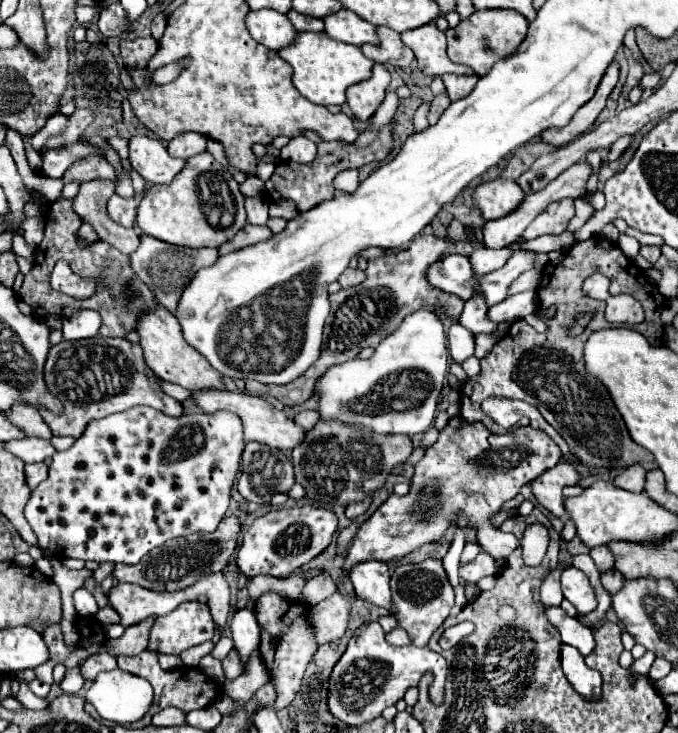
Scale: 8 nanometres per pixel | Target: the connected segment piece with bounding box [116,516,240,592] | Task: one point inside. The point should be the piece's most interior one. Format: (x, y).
(177, 564)

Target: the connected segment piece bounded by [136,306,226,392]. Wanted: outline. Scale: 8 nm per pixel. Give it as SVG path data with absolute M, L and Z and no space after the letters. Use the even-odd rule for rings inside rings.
M158 306L156 312L148 312L146 316L140 318L136 330L138 330L140 338L142 338L140 346L144 348L146 364L162 380L178 384L178 386L182 386L182 388L186 388L190 392L202 392L206 388L226 390L226 386L222 384L222 374L214 372L214 368L210 368L208 360L204 360L198 352L194 352L194 348L190 348L190 344L186 344L186 340L182 338L182 332L180 332L180 324L178 324L174 314L170 314L162 306Z

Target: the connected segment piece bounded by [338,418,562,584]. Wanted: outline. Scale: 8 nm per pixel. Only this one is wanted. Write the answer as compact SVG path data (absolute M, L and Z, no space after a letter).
M452 418L440 432L436 444L430 446L414 466L410 492L406 496L392 494L366 522L360 524L348 546L346 562L342 566L344 574L338 578L338 584L348 578L354 564L368 560L390 562L406 556L422 544L442 540L444 532L456 526L460 514L476 526L476 538L484 552L494 560L506 558L518 546L518 540L514 534L496 530L492 526L492 516L506 500L512 500L522 486L536 480L548 468L554 468L560 458L560 450L550 436L530 426L514 428L512 432L498 436L480 422L470 424L462 418Z

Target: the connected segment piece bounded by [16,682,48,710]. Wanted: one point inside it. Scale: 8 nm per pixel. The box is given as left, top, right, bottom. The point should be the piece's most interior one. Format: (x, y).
(25, 697)

